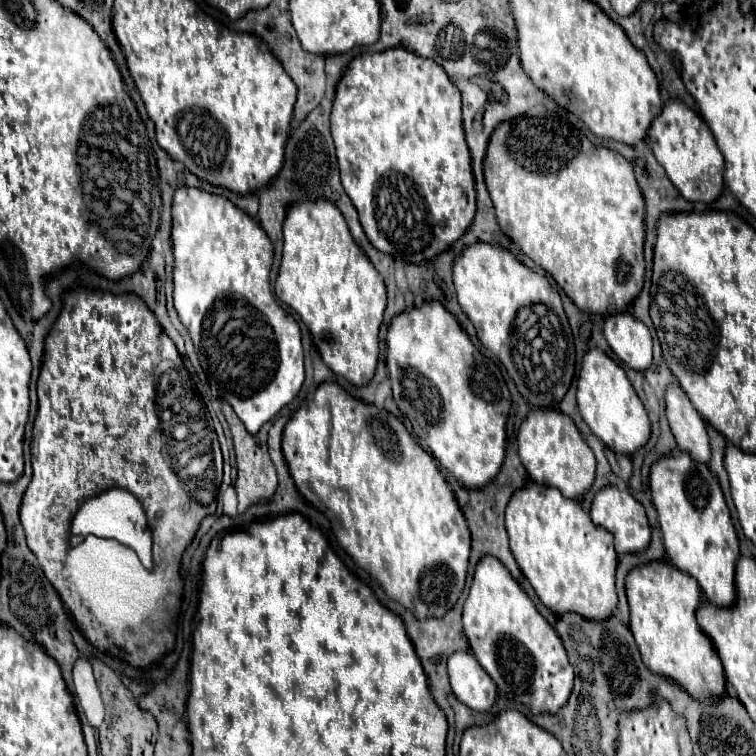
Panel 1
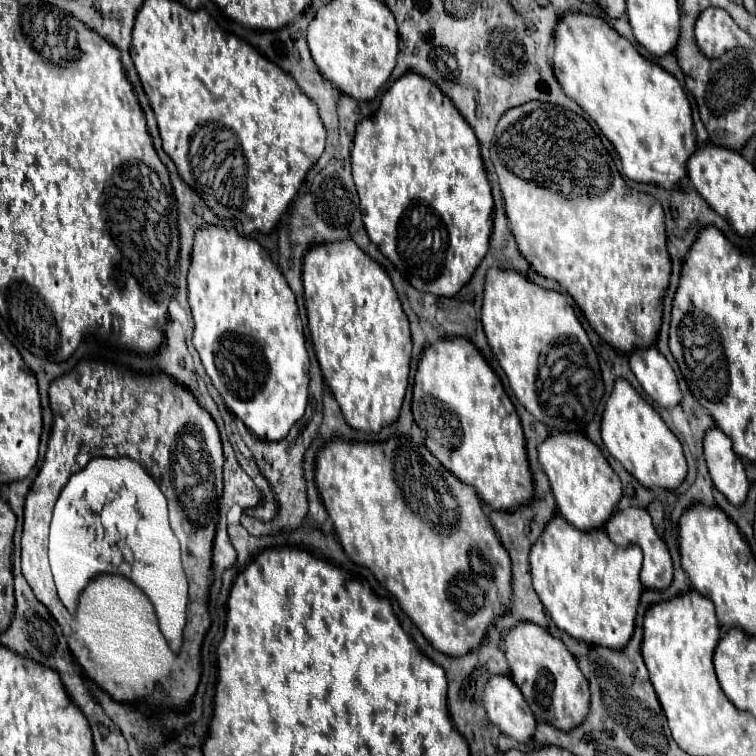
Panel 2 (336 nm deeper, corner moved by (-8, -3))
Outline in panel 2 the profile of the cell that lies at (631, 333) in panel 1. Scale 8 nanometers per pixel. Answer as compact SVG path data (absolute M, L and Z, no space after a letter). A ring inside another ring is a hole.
M656 346L634 350L630 354L630 368L636 374L644 392L662 408L674 408L682 400L678 378L668 360Z

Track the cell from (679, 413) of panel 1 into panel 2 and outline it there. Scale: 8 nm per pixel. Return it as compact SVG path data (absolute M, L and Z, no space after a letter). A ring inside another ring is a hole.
M718 428L708 430L708 436L704 436L704 456L718 492L722 492L732 506L744 504L748 478L742 460L732 450L732 440Z

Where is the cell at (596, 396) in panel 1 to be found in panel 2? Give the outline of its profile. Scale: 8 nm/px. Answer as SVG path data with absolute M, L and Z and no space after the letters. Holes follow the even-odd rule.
M616 380L602 416L602 440L608 452L644 486L676 490L688 472L680 440L670 432L660 414L626 382Z

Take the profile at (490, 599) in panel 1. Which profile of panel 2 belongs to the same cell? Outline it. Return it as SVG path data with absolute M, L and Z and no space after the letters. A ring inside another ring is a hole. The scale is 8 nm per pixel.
M520 622L504 634L506 660L510 664L512 680L524 694L538 720L544 720L560 730L572 730L584 722L590 706L588 680L580 672L574 656L566 650L564 642L548 634L542 626Z

